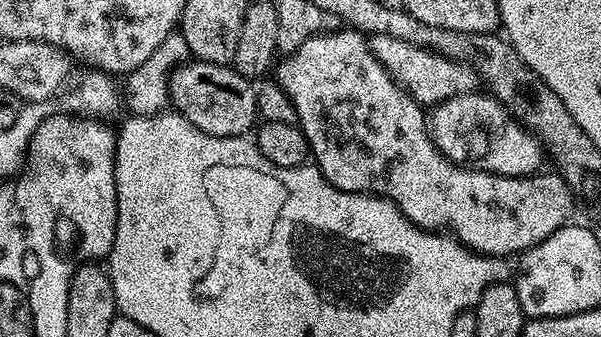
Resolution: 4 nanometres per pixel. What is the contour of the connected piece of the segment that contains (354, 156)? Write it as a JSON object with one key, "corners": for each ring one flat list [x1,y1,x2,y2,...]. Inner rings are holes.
{"corners":[[339,27,328,33,313,34,304,43,300,43,296,52,283,56,277,62,276,80,288,95,292,107,296,107,297,124,300,126,302,134,305,135,306,142,310,145,310,157,322,176,326,178,326,181,332,183,335,189,344,189,349,193,373,193,390,198,397,205,399,212,402,212,412,224,420,229,449,230,467,249,473,249,475,253,481,253,487,257,506,259,509,258,509,253,521,255,526,250,536,247,541,241,548,239,548,235,552,235,557,229,562,229,573,218,570,216,574,213,576,196,562,176,555,175,553,172,551,172,552,174,543,172,541,175,529,177,501,177,495,173,484,173,481,169,456,165,448,158,443,157,440,150,434,145,434,140,430,137,428,117,423,106,419,105,397,81,391,79,390,72,370,54,369,40,356,29]]}

